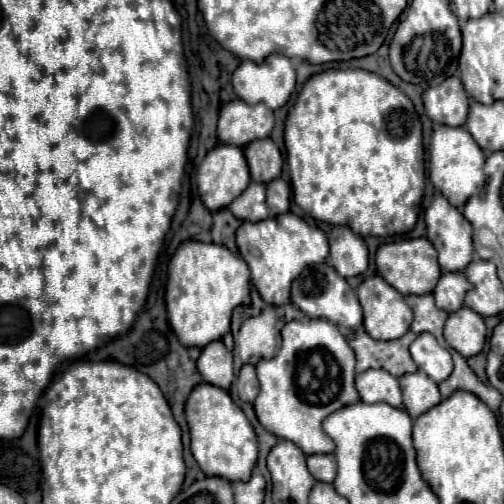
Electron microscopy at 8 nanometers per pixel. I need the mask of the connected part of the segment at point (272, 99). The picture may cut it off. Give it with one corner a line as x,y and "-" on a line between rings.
271,53
263,63
241,61
231,77
239,99
265,103
271,109
283,107
295,89
295,69
281,53

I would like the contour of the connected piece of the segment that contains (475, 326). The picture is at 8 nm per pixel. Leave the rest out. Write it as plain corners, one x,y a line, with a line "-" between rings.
461,307
459,311
449,315
445,323
445,341
457,349
463,357
477,355
485,345
487,327
479,313
473,313
469,307

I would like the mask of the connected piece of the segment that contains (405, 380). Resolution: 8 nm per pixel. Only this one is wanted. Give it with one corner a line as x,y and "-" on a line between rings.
421,371
405,373
405,377
399,377
399,385
403,391
403,407
413,419
441,401
437,383

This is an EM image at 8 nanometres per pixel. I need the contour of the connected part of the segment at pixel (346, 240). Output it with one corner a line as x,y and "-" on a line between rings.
339,225
329,233
331,253
327,263
337,269
341,277
353,277
367,269
369,251
361,235
353,233
349,227

